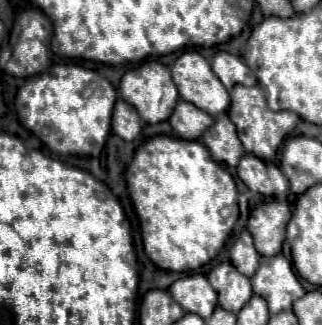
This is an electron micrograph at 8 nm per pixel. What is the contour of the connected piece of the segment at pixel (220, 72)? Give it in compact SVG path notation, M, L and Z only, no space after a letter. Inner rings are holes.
M217 52L211 62L211 68L227 90L231 90L235 84L243 84L243 86L257 84L257 78L249 70L249 66L245 62L241 62L241 58L237 58L229 52Z

